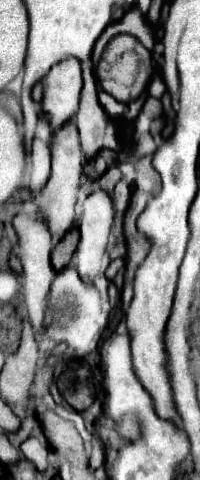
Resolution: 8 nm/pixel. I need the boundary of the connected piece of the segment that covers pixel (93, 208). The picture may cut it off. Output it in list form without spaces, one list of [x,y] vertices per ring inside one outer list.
[[[102,189],[86,197],[80,211],[78,231],[80,241],[74,253],[74,267],[84,283],[94,283],[106,257],[106,245],[114,223],[114,207],[108,193]]]

